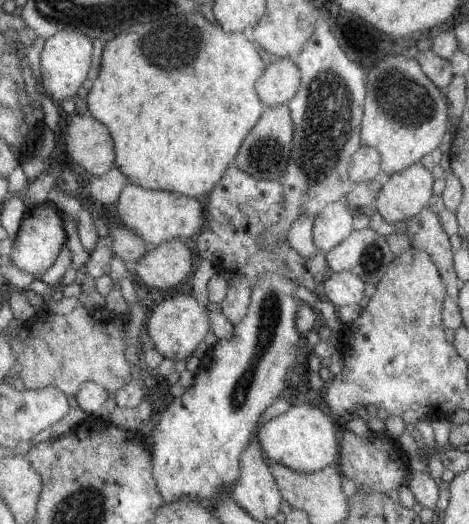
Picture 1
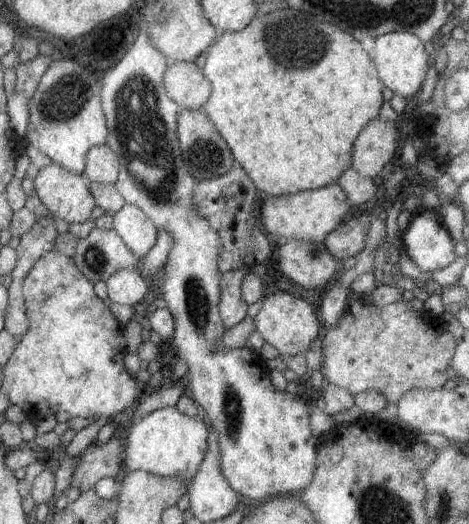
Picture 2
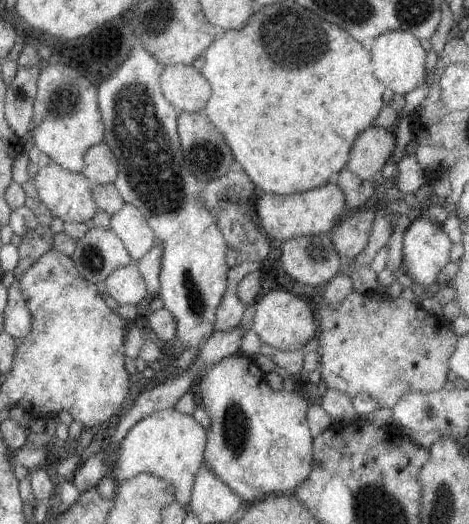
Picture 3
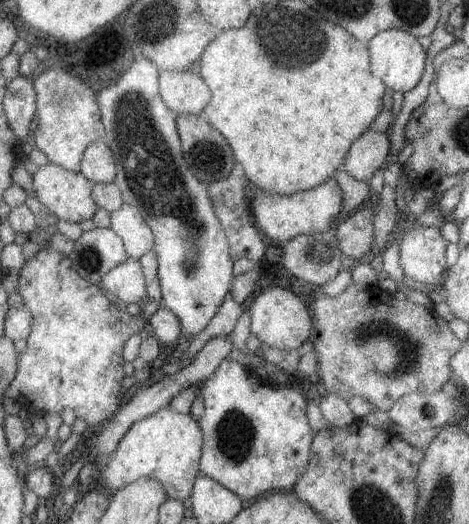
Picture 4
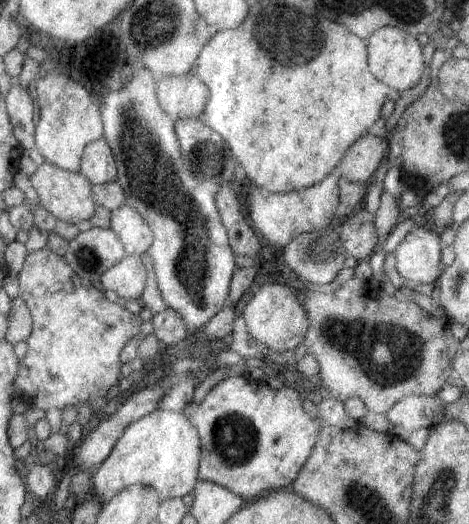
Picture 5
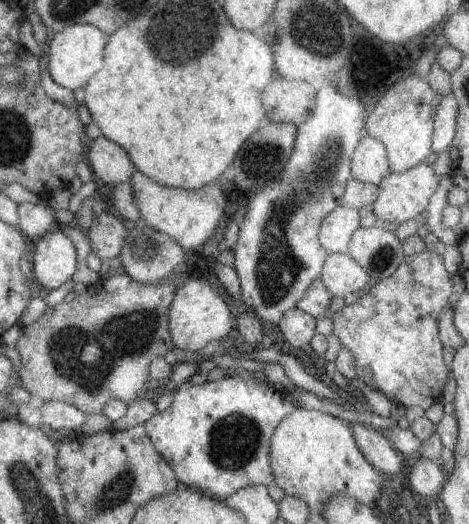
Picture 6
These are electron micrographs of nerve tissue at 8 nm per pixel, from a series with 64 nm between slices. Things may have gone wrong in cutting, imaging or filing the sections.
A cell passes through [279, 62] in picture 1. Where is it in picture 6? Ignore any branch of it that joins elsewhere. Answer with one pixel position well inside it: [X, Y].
[287, 102]

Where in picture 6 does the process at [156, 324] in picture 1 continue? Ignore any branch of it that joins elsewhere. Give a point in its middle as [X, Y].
[197, 314]

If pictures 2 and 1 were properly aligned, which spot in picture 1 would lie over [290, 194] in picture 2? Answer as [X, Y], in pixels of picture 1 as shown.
[178, 194]

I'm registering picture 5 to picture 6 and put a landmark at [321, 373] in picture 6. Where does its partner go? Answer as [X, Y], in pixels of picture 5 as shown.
[147, 373]

